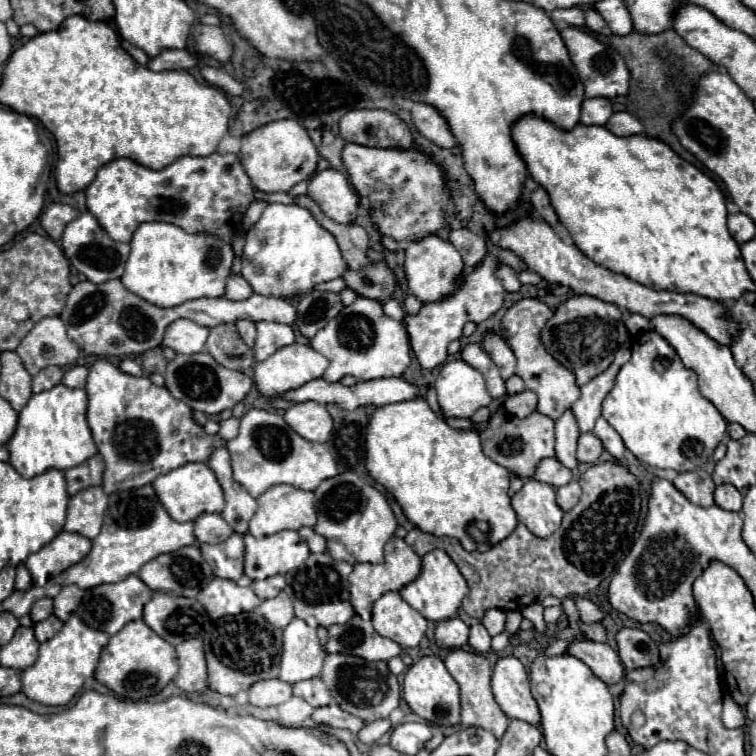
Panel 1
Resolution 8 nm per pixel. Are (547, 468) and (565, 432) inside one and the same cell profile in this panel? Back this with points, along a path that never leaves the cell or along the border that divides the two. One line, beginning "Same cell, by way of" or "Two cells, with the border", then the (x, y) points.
Two cells, with the border (555, 457), (556, 459), (558, 459), (560, 463), (562, 463), (564, 467), (567, 467), (568, 469), (570, 469), (570, 471), (576, 473)

